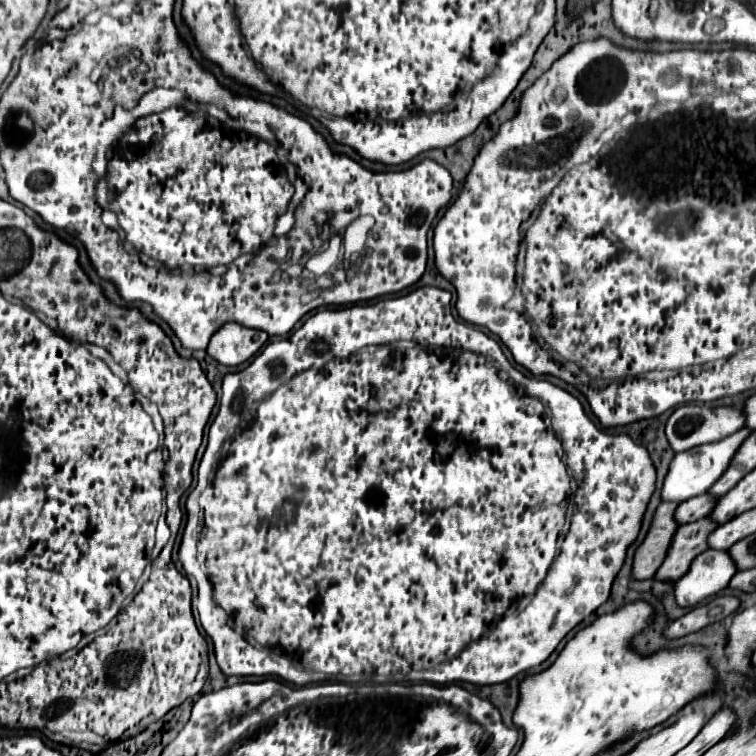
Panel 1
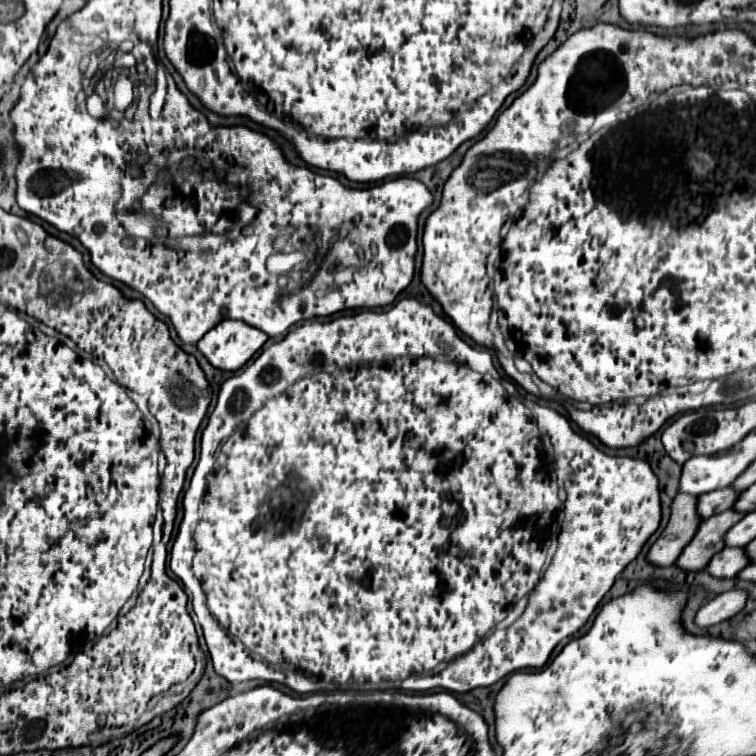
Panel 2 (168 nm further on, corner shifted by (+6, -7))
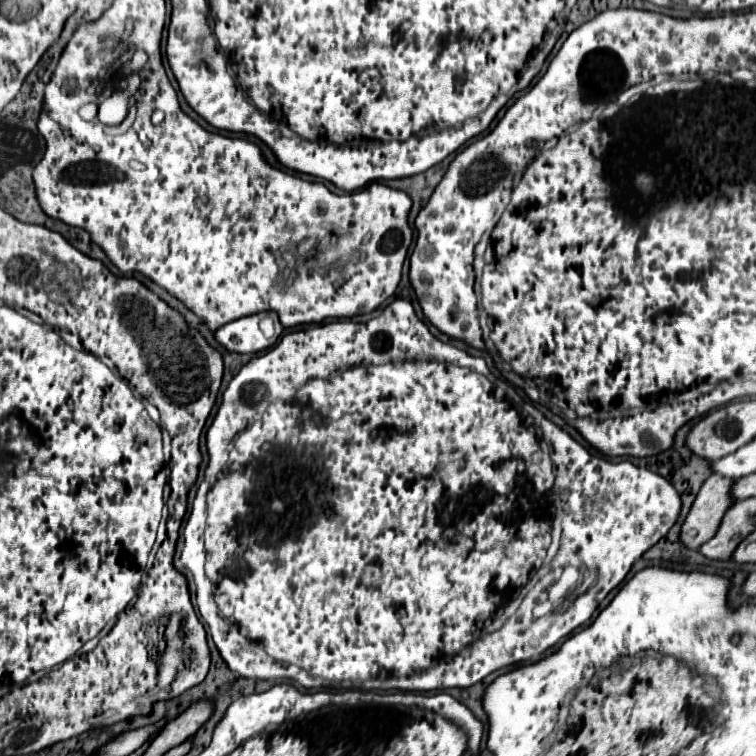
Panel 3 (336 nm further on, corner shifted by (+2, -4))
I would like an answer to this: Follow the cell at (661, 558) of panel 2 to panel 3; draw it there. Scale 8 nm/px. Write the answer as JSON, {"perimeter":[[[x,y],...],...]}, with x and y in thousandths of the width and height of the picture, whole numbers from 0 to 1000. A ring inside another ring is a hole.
{"perimeter":[[[939,628],[929,639],[913,671],[913,679],[899,700],[899,718],[905,724],[923,726],[929,718],[944,710],[955,689],[955,681],[968,668],[966,660],[960,660],[960,649],[966,647],[966,639],[968,636],[955,634],[950,628]]]}

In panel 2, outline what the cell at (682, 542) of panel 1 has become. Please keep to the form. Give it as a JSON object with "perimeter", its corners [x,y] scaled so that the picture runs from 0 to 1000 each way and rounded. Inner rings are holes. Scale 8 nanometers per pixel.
{"perimeter":[[[960,675],[955,680],[947,680],[947,683],[939,683],[939,685],[929,688],[929,693],[923,698],[923,706],[905,725],[905,730],[899,733],[894,746],[902,754],[910,754],[910,757],[931,754],[937,749],[939,738],[958,725],[960,701],[966,701],[984,683],[987,683],[984,677]]]}

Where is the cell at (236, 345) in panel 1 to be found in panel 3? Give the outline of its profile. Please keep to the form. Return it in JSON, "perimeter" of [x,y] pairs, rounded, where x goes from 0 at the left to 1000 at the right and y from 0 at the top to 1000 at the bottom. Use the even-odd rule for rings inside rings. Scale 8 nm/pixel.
{"perimeter":[[[339,414],[312,422],[310,427],[299,427],[299,433],[291,433],[283,440],[283,448],[302,467],[341,467],[362,456],[370,438],[373,433],[362,414]]]}

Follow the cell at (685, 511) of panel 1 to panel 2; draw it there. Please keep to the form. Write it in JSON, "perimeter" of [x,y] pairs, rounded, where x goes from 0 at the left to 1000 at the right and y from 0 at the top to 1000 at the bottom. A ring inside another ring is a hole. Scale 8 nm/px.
{"perimeter":[[[968,643],[955,646],[955,648],[942,648],[937,653],[929,653],[923,659],[923,680],[929,685],[939,685],[944,680],[952,680],[952,677],[968,672],[971,664],[976,661],[976,656],[979,656],[979,651],[971,648]]]}

